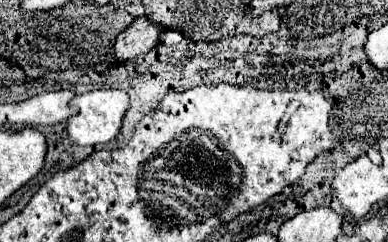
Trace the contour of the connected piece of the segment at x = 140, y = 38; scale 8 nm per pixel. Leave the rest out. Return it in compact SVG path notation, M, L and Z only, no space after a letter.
M146 17L134 19L134 23L116 39L116 45L114 45L116 59L118 61L124 61L124 57L134 59L138 55L152 51L160 43L162 31L164 31L162 25L156 25Z

